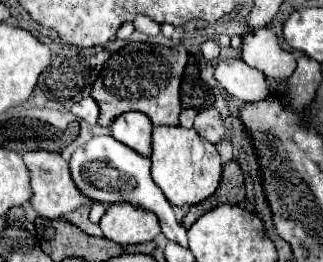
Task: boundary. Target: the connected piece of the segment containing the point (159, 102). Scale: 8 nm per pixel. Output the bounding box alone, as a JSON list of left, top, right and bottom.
[91,42,187,126]

